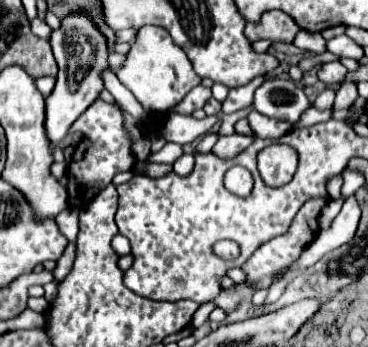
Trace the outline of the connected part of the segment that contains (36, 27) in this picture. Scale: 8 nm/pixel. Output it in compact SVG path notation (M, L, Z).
M35 18L35 20L31 22L31 32L33 32L37 38L45 38L45 40L49 40L49 36L51 36L51 28L49 28L45 22L41 22L39 18Z

